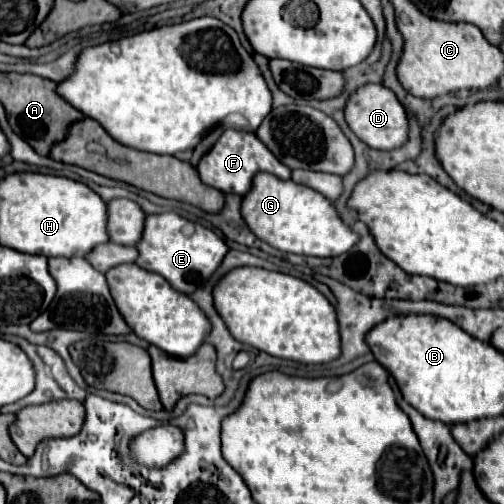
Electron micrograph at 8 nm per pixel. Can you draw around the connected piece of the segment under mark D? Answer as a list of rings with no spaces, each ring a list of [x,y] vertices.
[[[385,85],[359,87],[347,101],[345,119],[351,127],[351,131],[361,141],[365,141],[369,147],[379,149],[379,151],[393,151],[393,149],[401,147],[403,143],[407,143],[407,139],[409,139],[407,113],[403,109],[403,105],[399,103],[399,99],[395,97],[395,93],[391,89],[387,89]]]

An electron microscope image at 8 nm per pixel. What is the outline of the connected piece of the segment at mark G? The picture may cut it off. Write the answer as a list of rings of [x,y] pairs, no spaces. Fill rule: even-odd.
[[[271,173],[255,175],[253,187],[243,199],[241,213],[259,239],[287,253],[335,257],[347,253],[359,241],[359,235],[339,217],[335,205],[327,201],[327,197],[295,181],[283,181]]]

